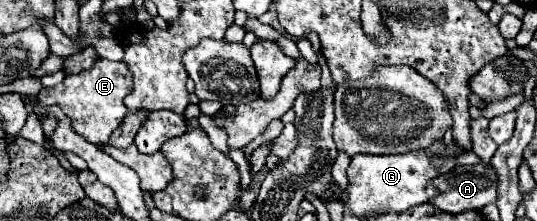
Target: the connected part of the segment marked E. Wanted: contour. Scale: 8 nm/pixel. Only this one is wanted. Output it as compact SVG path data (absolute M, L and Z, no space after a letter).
M97 58L93 68L65 76L65 80L53 88L43 88L39 92L39 104L41 106L61 106L63 114L71 120L71 126L79 136L85 140L91 140L91 144L105 144L113 130L125 120L127 108L123 104L123 98L131 90L131 72L127 72L127 64L123 62L109 62L103 58Z

